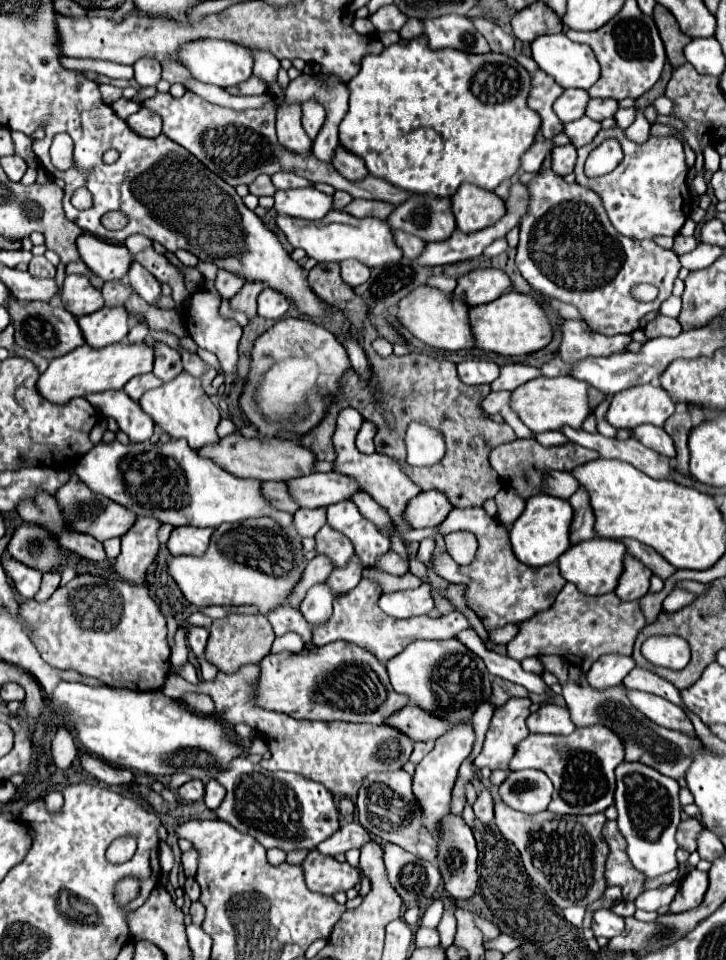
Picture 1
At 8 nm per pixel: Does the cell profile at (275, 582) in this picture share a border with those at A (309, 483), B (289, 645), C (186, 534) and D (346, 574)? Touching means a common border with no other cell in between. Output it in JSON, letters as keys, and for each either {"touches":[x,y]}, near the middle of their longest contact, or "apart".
{"A":"apart","B":"apart","C":{"touches":[196,555]},"D":"apart"}

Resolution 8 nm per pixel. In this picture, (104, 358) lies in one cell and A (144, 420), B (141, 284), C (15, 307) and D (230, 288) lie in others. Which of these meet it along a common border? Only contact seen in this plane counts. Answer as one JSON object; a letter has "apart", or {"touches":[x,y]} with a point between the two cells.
{"A":{"touches":[103,391]},"B":"apart","C":{"touches":[67,352]},"D":"apart"}

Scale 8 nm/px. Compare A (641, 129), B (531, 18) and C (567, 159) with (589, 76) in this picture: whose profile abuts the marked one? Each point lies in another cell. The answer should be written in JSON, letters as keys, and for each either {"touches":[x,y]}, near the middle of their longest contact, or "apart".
{"A":"apart","B":{"touches":[545,34]},"C":"apart"}

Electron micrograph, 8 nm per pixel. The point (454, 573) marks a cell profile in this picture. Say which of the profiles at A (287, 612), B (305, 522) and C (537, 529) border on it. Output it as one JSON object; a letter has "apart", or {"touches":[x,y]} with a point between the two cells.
{"A":"apart","B":"apart","C":"apart"}

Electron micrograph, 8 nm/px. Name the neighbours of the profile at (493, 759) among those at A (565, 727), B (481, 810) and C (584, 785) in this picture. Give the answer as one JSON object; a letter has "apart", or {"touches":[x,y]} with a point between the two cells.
{"A":{"touches":[526,722]},"B":"apart","C":{"touches":[514,750]}}

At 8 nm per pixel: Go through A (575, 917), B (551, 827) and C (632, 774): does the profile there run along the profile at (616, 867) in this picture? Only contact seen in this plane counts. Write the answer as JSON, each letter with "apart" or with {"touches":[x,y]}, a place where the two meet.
{"A":"apart","B":{"touches":[607,853]},"C":{"touches":[626,851]}}

